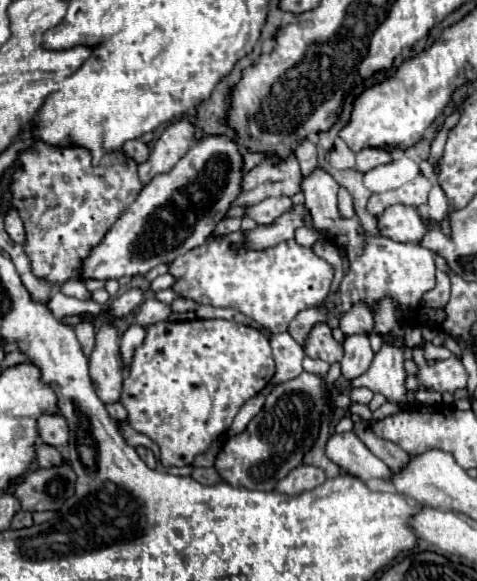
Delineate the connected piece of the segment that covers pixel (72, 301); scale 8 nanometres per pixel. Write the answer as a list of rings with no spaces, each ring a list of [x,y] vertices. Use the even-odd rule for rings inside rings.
[[[55,292],[53,300],[49,302],[51,306],[51,312],[59,318],[65,318],[65,316],[75,316],[75,314],[81,314],[81,312],[95,312],[99,314],[101,306],[97,302],[81,302],[77,298],[69,298],[69,296],[63,296],[61,292]]]

